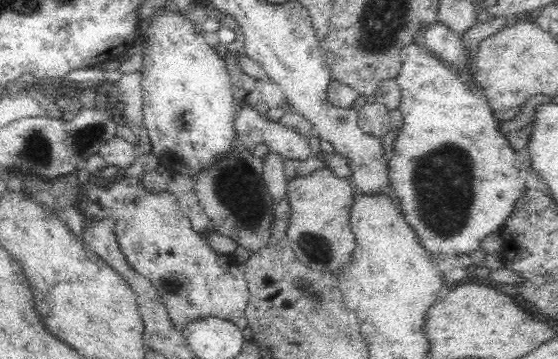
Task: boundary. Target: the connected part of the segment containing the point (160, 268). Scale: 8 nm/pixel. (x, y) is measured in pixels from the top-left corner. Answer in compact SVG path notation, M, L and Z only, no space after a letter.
M92 174L82 185L86 191L84 212L90 222L112 220L114 236L130 267L140 276L148 278L156 293L166 306L166 313L172 326L182 332L188 323L210 316L235 323L242 330L249 326L245 311L251 296L243 268L233 256L217 254L206 243L204 235L194 232L190 220L181 210L176 196L166 191L155 191L144 187L138 178L118 177L107 189L96 186L96 176Z

